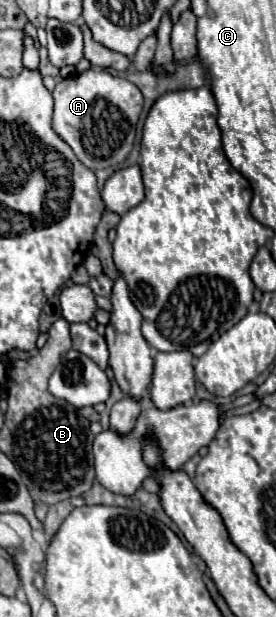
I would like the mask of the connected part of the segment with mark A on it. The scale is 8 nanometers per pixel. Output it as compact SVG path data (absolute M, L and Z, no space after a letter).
M88 69L62 79L52 91L52 97L52 129L72 147L76 157L88 169L98 171L114 167L128 157L136 137L138 115L142 111L142 93L134 83L114 77L104 69Z

